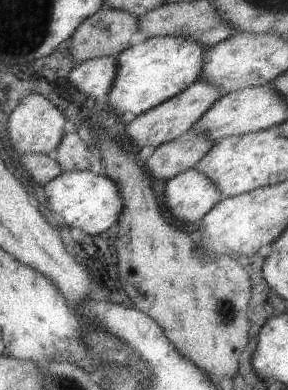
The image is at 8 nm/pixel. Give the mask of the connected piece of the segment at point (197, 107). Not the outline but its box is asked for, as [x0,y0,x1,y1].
[125,81,225,150]

